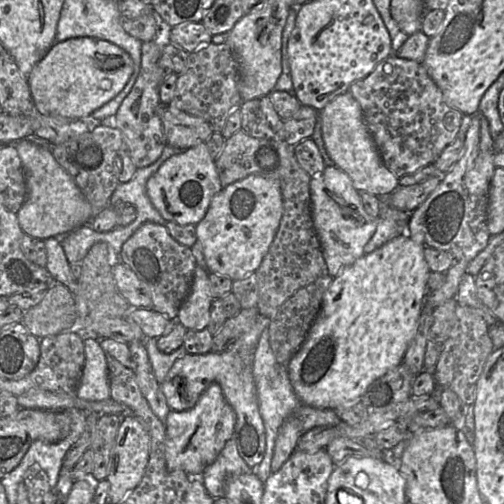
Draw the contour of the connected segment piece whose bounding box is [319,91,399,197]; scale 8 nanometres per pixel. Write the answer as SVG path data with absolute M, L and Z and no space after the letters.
M349 91L329 102L319 112L319 117L322 138L329 157L336 167L349 176L358 192L387 197L398 188L399 179L384 165L365 123L361 106Z

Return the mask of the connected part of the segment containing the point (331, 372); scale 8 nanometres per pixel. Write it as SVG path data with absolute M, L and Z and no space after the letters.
M406 234L397 236L373 252L364 254L352 265L344 268L337 277L333 278L331 285L324 294L320 312L313 322L305 342L287 365L291 385L302 403L320 409L335 410L338 407L352 407L360 402L361 397L373 381L403 362L404 355L416 333L418 321L423 309L423 302L429 293L429 290L427 290L427 280L431 271L424 258L424 247L427 246L413 241Z

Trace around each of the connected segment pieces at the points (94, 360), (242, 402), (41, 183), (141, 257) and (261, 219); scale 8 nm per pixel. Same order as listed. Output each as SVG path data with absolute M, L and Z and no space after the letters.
M84 340L85 363L76 394L86 401L103 401L110 398L107 361L99 342Z
M234 349L223 353L186 354L176 360L168 371L160 389L167 405L173 411L189 410L195 406L201 394L211 383L221 386L223 395L236 414L234 439L240 457L254 468L262 461L266 447L265 428L259 412L257 390L252 374L252 366L246 366Z
M26 138L18 140L15 148L22 162L27 187L26 199L16 214L23 233L40 240L60 239L80 226L90 224L93 208L72 177L54 159L51 149Z
M146 222L122 245L120 261L133 270L146 285L151 308L170 320L175 320L180 306L188 296L196 267L191 249L177 242L165 225Z
M252 174L213 196L204 218L195 226L210 273L240 280L256 272L267 254L283 215L280 183Z

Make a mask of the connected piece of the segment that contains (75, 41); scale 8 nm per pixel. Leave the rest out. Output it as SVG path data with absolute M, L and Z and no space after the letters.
M75 37L52 45L31 70L28 85L40 113L82 119L113 99L133 69L132 58L119 46L93 37Z

